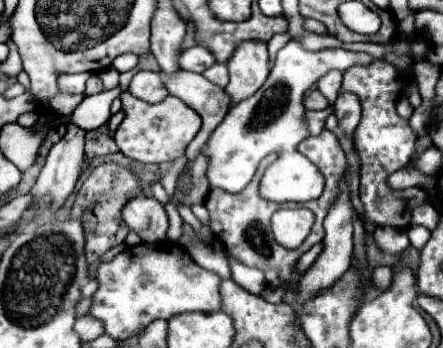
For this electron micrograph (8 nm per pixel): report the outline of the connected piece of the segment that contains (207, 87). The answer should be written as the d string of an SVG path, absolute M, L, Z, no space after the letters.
M190 71L170 73L164 79L164 87L168 89L170 95L180 97L186 105L196 109L204 121L202 131L192 139L192 143L186 149L186 157L188 161L192 161L196 153L206 145L212 129L216 129L218 123L224 119L230 97L226 97L224 89L206 81L200 73L190 73Z

